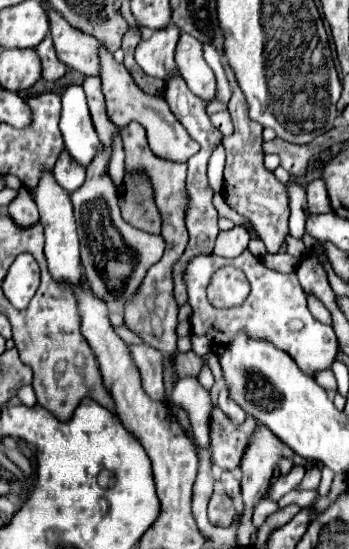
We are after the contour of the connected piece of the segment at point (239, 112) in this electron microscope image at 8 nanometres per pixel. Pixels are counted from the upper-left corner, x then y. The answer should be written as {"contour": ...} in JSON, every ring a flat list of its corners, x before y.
{"contour":[[224,66,224,68,226,68,226,74,228,74,228,80,234,84,234,94,232,94,230,102,228,102,234,132,222,140,224,150,226,150,226,170,224,170,226,204,254,224,254,228,258,230,258,234,260,234,260,238,266,244,266,250,270,254,278,254,280,246,282,246,282,240,284,240,284,236,288,232,288,216,290,216,288,192,274,178,274,174,264,168,262,126,248,118,248,106,246,106,244,94,236,86,232,70,228,66]]}

